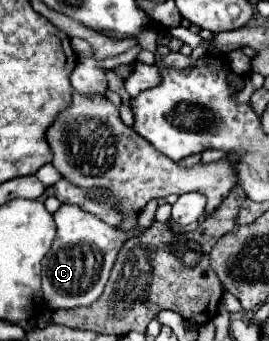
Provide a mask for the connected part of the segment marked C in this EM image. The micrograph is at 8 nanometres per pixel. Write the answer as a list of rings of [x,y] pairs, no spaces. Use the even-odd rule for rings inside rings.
[[[63,204],[53,216],[57,224],[57,238],[45,256],[41,272],[45,302],[53,310],[89,306],[101,296],[123,242],[131,236],[141,234],[141,230],[137,228],[133,234],[121,234],[117,228],[107,226],[97,216],[81,210],[75,204]]]

